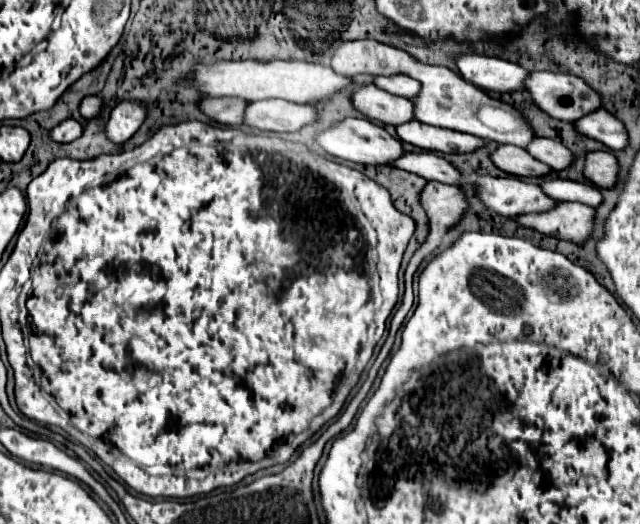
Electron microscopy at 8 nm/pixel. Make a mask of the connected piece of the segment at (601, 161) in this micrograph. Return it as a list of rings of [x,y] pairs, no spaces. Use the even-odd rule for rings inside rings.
[[[588,152],[584,156],[584,178],[596,186],[610,188],[616,182],[618,164],[610,152]]]

